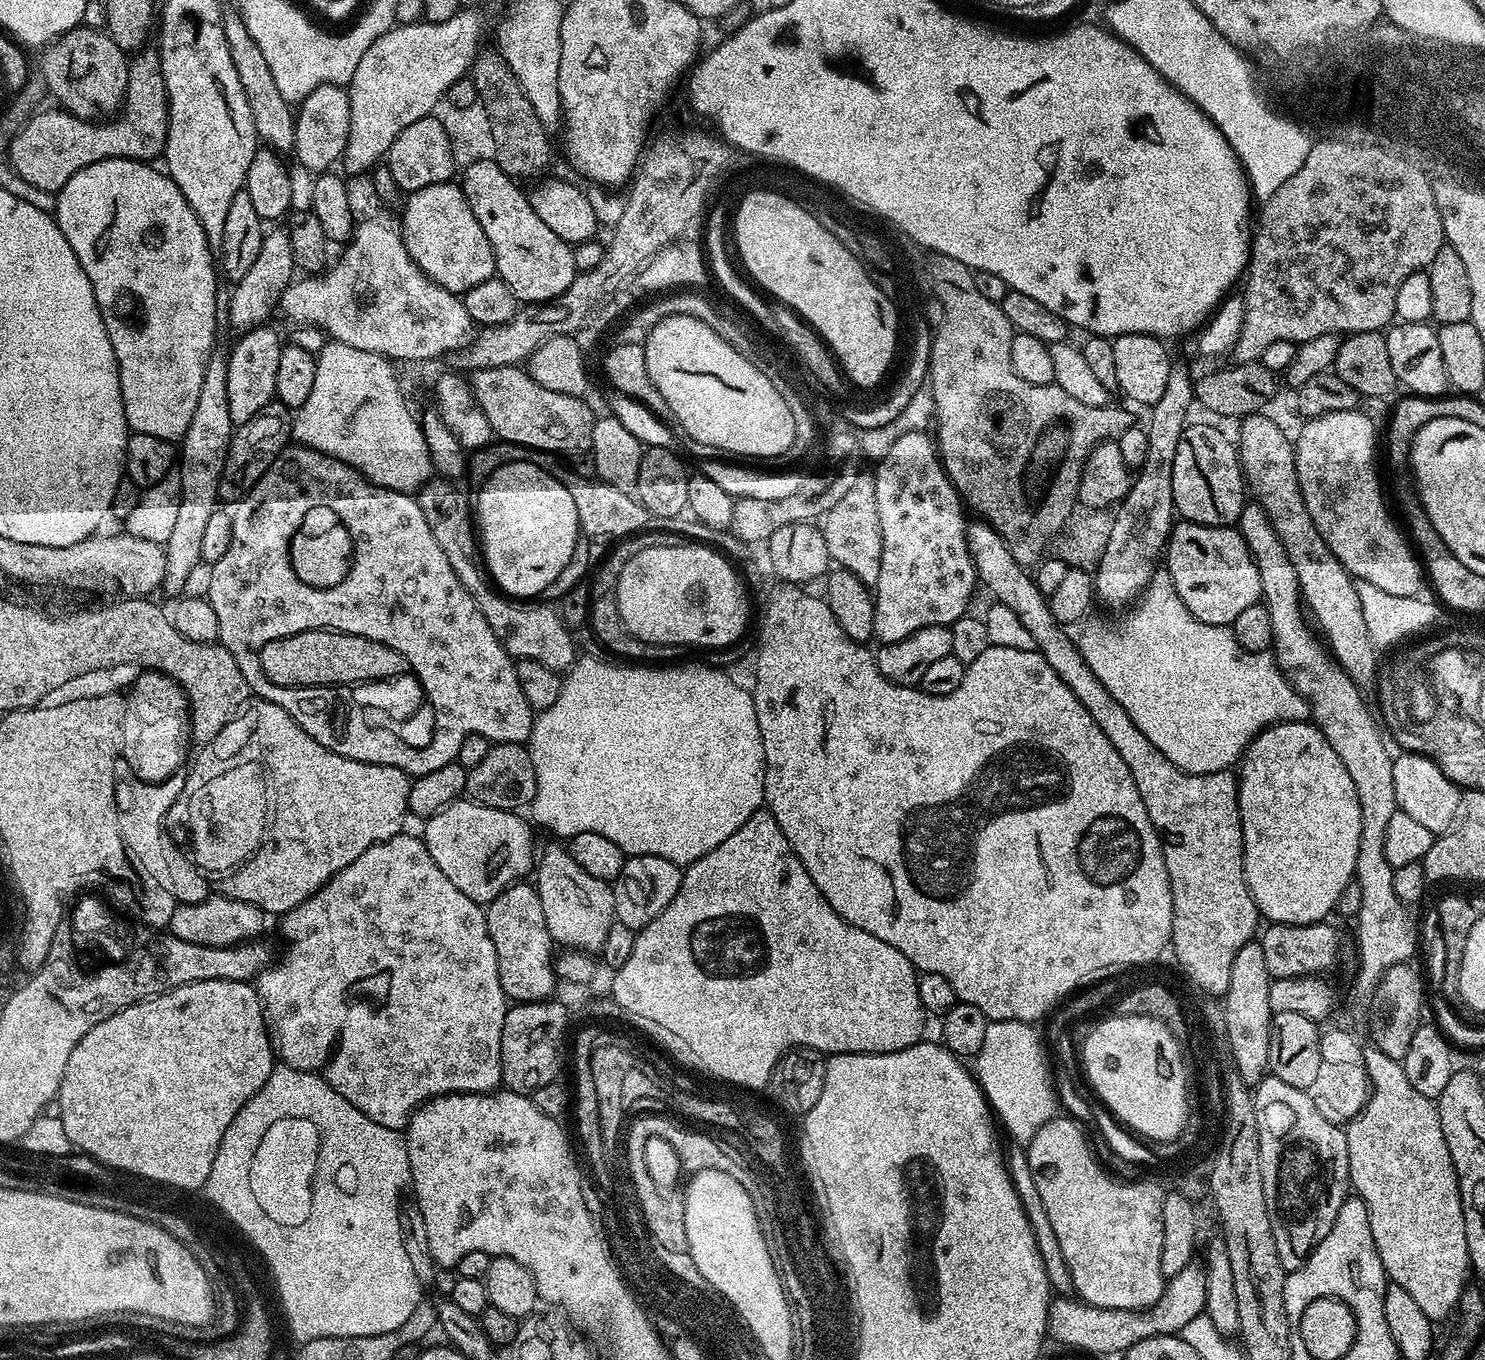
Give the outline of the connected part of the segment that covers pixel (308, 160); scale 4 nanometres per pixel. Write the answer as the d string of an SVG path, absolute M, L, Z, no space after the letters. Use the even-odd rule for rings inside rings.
M323 84L311 92L298 105L296 118L296 146L294 157L311 174L329 171L332 163L344 155L344 147L350 134L350 98L347 87L339 84Z

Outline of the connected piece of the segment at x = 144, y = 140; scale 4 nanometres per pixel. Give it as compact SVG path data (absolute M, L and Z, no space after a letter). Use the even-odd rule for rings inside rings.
M140 50L128 66L128 89L115 118L93 122L63 110L41 110L21 128L6 149L6 160L26 182L40 190L57 193L86 166L103 160L123 158L152 162L163 153L168 133L168 95L160 73L160 58L155 51Z

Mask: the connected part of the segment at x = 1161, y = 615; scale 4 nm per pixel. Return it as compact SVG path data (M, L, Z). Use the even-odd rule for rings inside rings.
M1158 570L1152 575L1152 581L1132 610L1113 628L1090 629L1084 637L1079 637L1078 647L1090 670L1098 674L1102 686L1106 686L1106 690L1118 698L1122 710L1130 714L1134 726L1183 772L1197 776L1231 769L1264 728L1286 720L1307 721L1311 717L1310 701L1285 678L1276 665L1275 655L1245 652L1238 646L1231 627L1198 622L1198 618L1186 610L1186 602L1178 598L1178 590L1174 590L1167 570Z

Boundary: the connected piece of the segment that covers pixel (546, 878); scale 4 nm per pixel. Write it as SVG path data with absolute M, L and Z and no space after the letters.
M548 844L539 849L534 864L534 887L538 898L542 898L542 914L546 914L546 930L550 930L553 941L568 950L579 950L589 954L599 953L606 942L610 926L617 923L614 910L612 884L586 874L574 858L570 858L567 847Z

